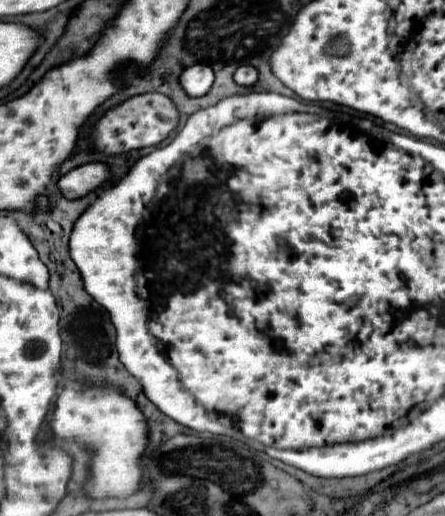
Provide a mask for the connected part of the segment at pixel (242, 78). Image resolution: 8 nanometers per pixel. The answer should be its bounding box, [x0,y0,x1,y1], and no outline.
[235,66,257,86]

